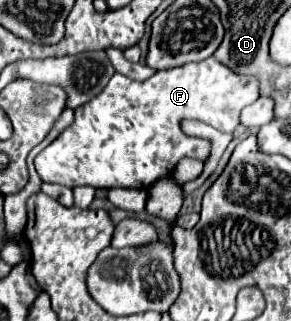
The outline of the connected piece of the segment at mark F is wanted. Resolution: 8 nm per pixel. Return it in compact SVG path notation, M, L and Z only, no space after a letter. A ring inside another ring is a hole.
M214 57L200 63L186 63L184 67L174 67L168 71L156 71L146 81L134 81L116 73L106 89L86 105L76 109L74 123L52 141L38 157L36 169L46 183L60 183L66 187L92 185L98 189L112 187L132 187L148 189L156 179L172 175L176 163L184 157L206 161L210 153L210 143L204 139L188 137L180 129L182 119L198 119L212 125L218 131L232 133L240 125L240 111L260 97L258 79L236 75L232 69L224 67Z

